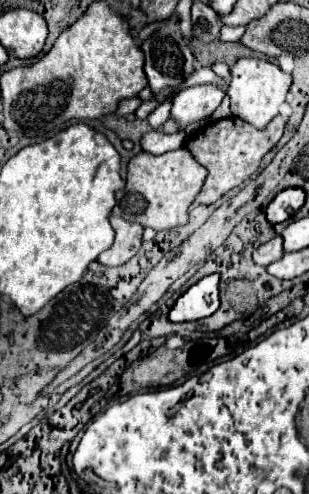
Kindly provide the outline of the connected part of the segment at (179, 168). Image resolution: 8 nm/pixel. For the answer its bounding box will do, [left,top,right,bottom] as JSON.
[113,146,207,232]

